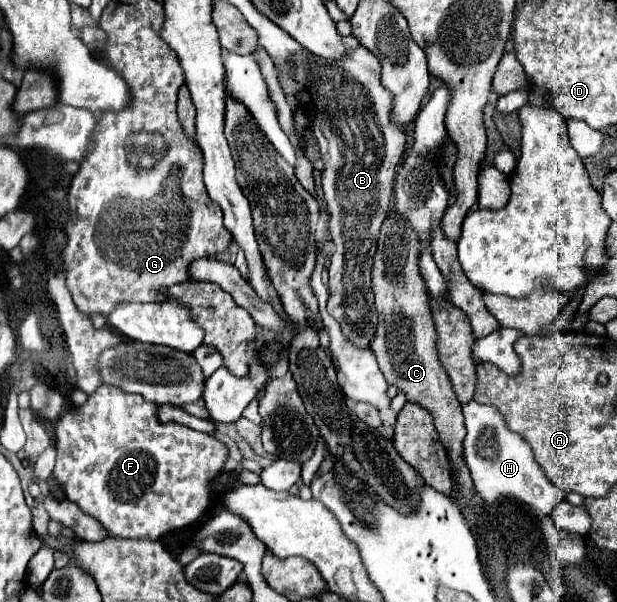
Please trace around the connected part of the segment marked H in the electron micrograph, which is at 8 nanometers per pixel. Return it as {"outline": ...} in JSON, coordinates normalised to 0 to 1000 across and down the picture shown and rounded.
{"outline":[[[765,664],[749,674],[749,684],[755,694],[752,757],[778,827],[788,837],[801,837],[810,827],[833,827],[862,841],[872,857],[888,857],[914,821],[882,791],[882,781],[869,771],[856,738],[820,711],[817,694],[797,674],[778,674]]]}

